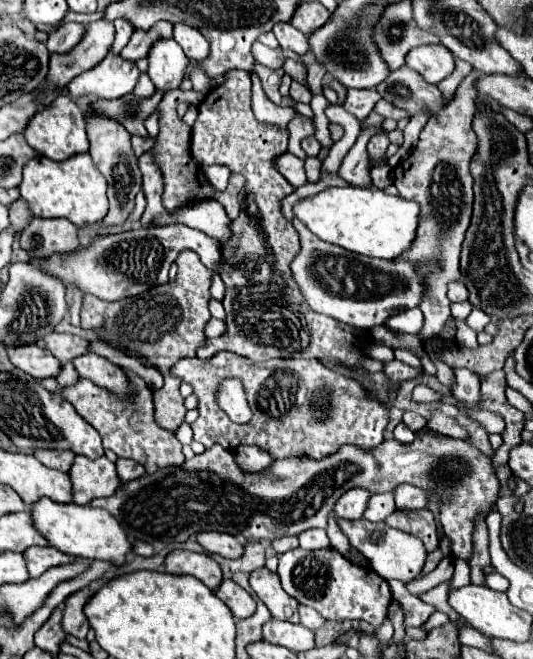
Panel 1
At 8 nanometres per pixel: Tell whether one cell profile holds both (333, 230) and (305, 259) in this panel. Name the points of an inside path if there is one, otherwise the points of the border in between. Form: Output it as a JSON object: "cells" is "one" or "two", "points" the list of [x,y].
{"cells":"two","points":[[295,218],[304,223],[311,233],[317,235],[319,239],[327,241],[327,243],[338,245],[353,253],[380,259]]}

